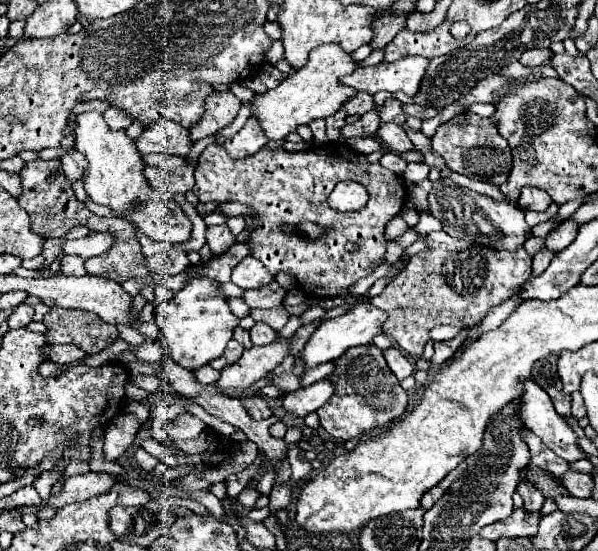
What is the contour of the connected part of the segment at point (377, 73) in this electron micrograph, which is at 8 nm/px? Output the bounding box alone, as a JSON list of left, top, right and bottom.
[340,57,428,97]

